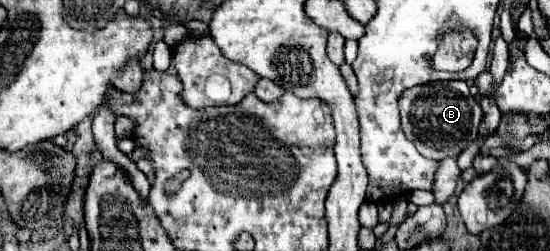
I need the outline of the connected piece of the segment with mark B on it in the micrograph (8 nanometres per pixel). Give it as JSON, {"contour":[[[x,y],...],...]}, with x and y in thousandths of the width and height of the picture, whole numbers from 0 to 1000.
{"contour":[[[842,319],[780,327],[744,351],[725,390],[725,438],[736,542],[758,582],[758,598],[773,629],[795,645],[816,622],[835,622],[845,582],[867,550],[867,510],[878,470],[871,406],[864,406],[849,327]]]}

